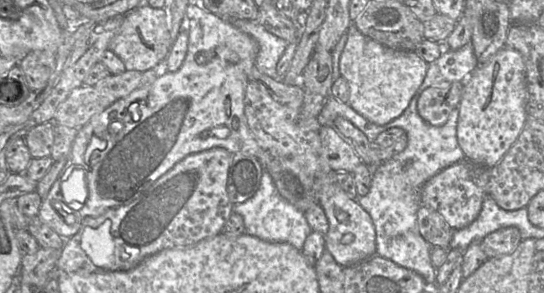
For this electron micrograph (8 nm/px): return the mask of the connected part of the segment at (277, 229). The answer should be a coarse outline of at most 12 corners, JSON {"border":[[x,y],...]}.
{"border":[[264,170],[256,193],[234,204],[245,233],[300,250],[304,212]]}

